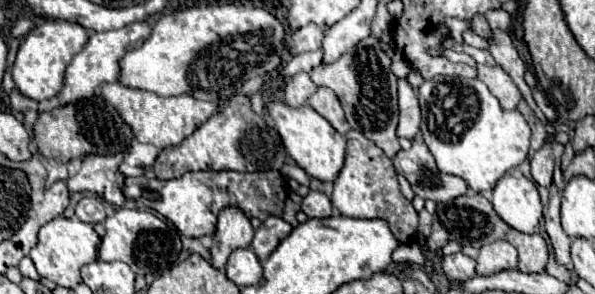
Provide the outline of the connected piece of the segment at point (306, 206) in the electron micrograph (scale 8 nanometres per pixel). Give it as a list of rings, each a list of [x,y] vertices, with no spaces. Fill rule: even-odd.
[[[310,190],[308,196],[302,200],[302,210],[306,212],[308,218],[324,218],[332,214],[332,204],[324,192]]]

